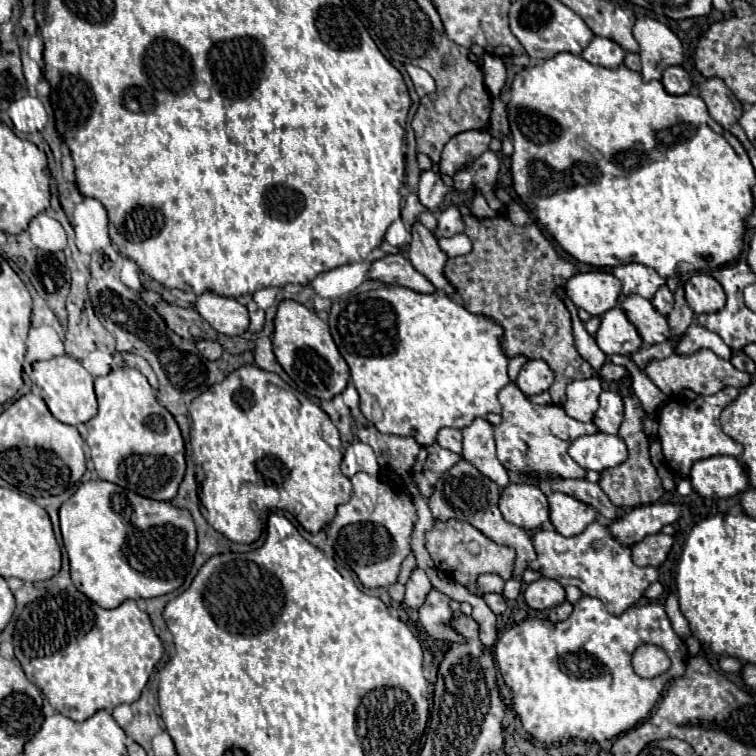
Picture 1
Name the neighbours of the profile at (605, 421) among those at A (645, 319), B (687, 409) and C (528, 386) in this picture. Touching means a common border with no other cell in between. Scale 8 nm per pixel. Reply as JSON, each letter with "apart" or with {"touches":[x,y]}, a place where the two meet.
{"A":"apart","B":"apart","C":"apart"}

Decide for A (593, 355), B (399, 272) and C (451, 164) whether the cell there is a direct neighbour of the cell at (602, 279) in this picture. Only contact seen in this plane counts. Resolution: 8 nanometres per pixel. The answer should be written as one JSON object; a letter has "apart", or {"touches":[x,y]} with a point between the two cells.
{"A":{"touches":[570,299]},"B":"apart","C":"apart"}

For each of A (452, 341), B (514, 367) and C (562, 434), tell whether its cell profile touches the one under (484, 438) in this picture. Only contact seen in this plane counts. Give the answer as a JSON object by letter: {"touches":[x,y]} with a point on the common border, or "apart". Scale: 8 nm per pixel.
{"A":{"touches":[472,421]},"B":"apart","C":{"touches":[495,452]}}

